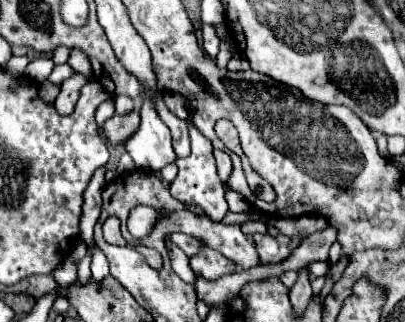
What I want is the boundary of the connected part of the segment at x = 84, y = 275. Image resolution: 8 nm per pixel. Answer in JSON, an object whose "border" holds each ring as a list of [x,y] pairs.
{"border":[[[92,250],[79,262],[78,264],[78,277],[76,282],[87,284],[91,278],[90,265],[92,261]]]}

